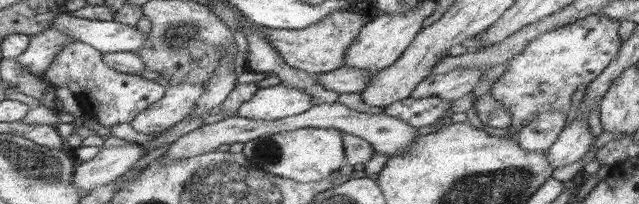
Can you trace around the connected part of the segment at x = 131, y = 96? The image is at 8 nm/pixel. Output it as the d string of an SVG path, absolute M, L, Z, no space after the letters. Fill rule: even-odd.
M70 42L59 49L56 61L47 68L45 81L56 88L67 87L78 97L78 100L84 99L86 105L93 105L94 110L90 111L90 115L96 117L96 121L107 129L123 123L132 123L135 117L140 115L149 105L155 104L159 99L162 99L162 96L166 95L164 85L158 84L156 80L146 80L136 74L120 73L119 70L112 69L103 61L103 53L100 50L82 42Z

